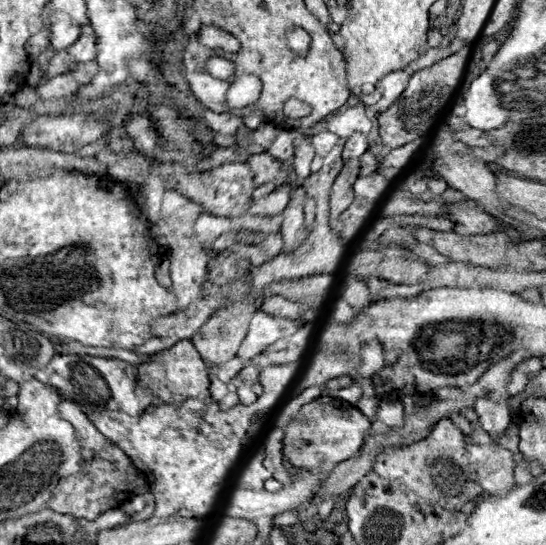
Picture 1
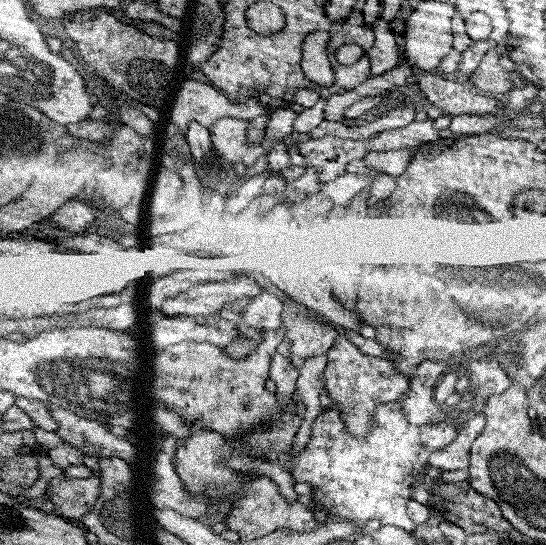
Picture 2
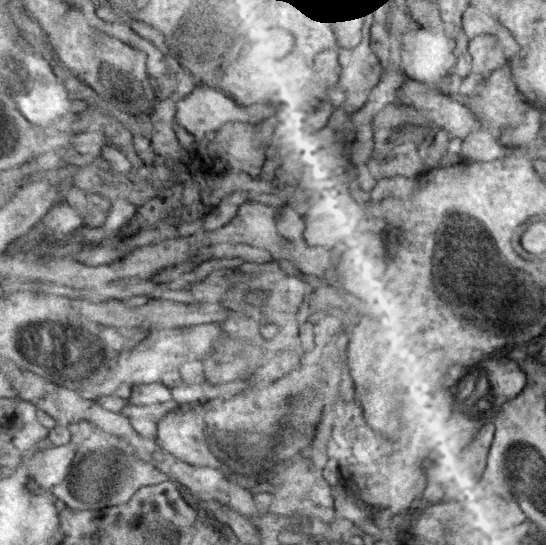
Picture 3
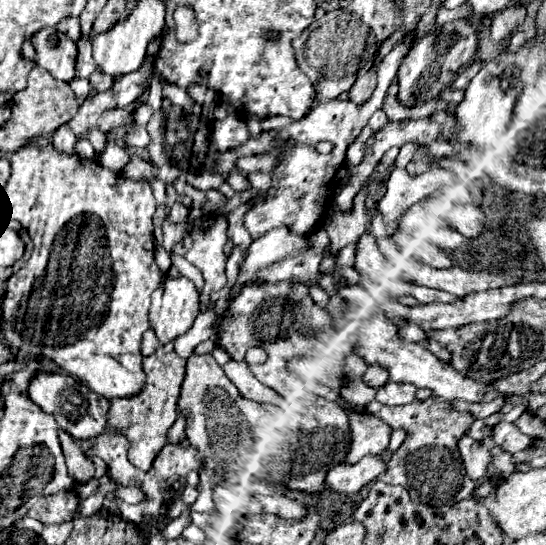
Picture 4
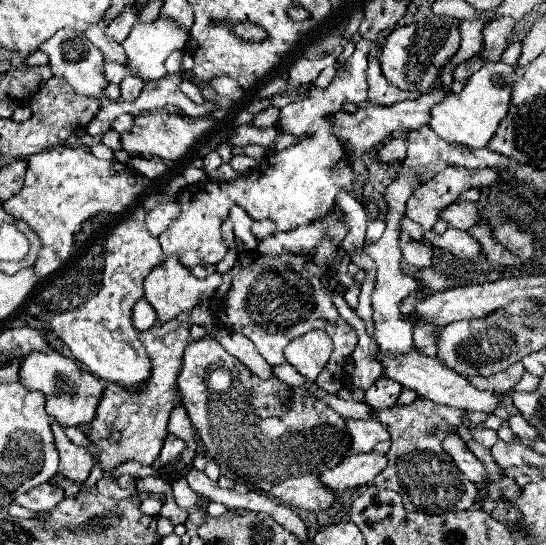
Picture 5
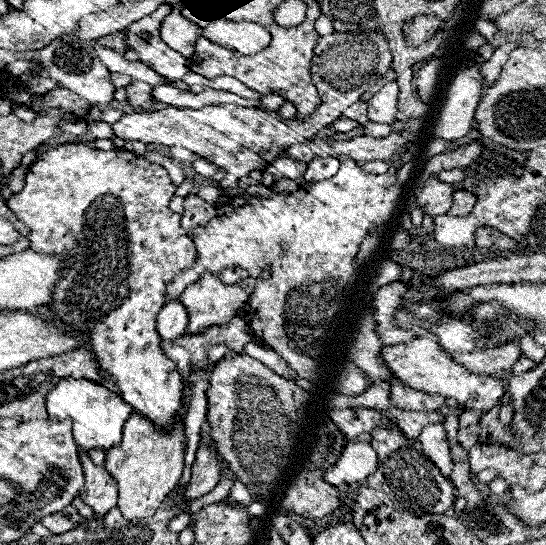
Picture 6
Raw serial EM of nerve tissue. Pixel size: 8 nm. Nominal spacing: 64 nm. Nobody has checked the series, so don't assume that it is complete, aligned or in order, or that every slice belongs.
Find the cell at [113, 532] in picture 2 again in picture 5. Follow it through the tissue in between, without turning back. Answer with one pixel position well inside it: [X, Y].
[426, 478]

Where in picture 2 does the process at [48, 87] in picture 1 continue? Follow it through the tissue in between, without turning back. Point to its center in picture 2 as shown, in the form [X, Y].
[470, 60]

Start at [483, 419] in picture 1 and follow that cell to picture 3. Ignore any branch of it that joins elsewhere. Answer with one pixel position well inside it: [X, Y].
[32, 433]

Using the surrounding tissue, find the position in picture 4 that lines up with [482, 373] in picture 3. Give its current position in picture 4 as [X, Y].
[66, 381]

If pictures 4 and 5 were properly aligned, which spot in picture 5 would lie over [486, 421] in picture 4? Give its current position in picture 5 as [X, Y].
[479, 427]

